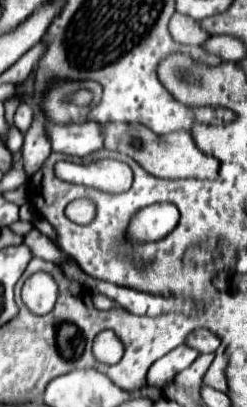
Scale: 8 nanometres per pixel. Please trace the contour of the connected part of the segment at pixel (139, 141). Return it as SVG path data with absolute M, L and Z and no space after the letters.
M105 122L103 126L103 138L105 148L123 152L131 156L145 172L159 176L159 178L207 178L215 180L219 162L213 156L205 156L193 142L191 134L187 130L177 130L175 134L155 134L143 124L127 124L127 122Z

